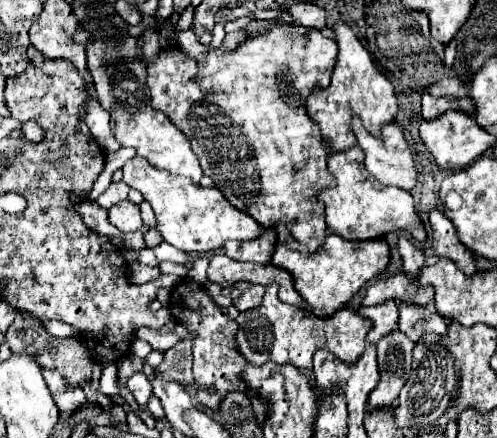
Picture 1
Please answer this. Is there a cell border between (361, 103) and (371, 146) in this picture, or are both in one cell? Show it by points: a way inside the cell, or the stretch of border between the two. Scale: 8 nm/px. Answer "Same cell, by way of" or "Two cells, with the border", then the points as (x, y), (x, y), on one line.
Two cells, with the border (357, 146), (357, 139), (352, 127), (353, 118), (359, 117), (362, 125), (377, 138), (381, 138), (381, 130), (384, 125), (395, 122)

